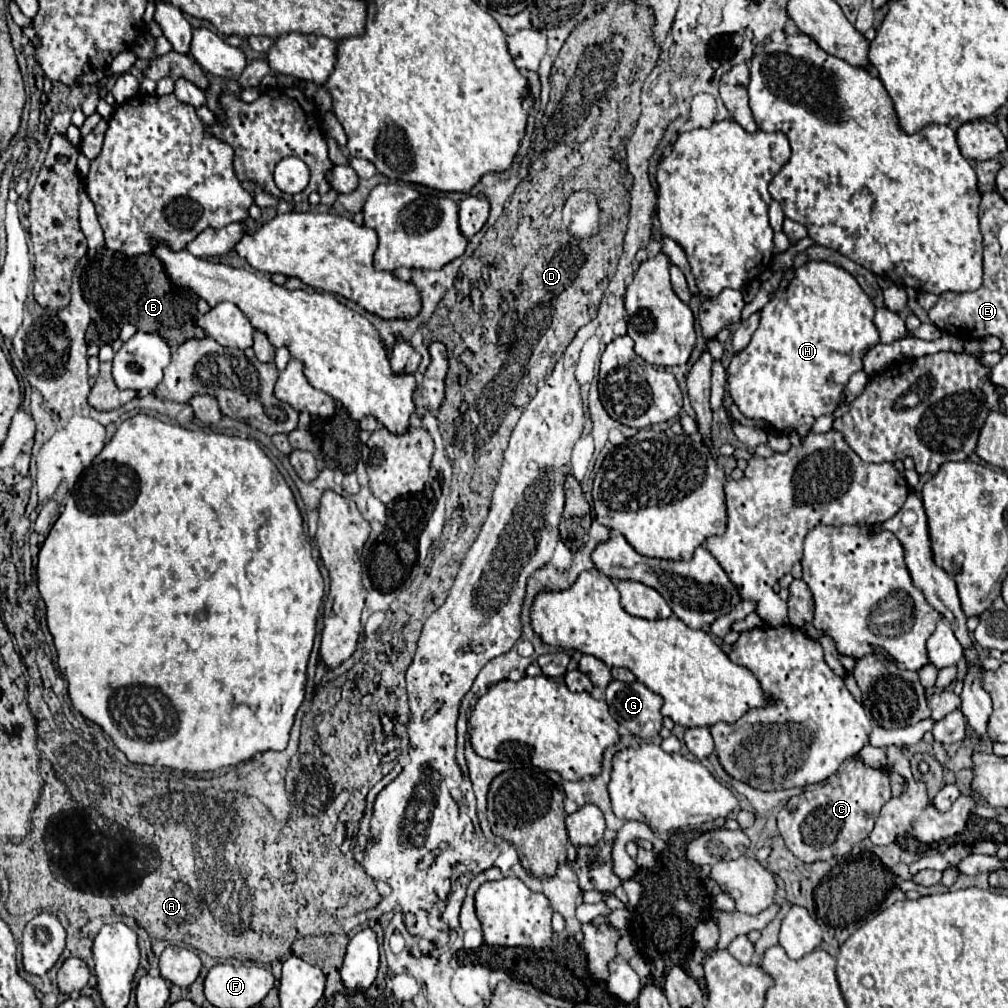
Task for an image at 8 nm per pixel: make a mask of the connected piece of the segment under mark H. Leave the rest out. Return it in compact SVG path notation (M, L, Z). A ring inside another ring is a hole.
M809 261L803 267L789 267L779 289L761 309L761 321L751 337L751 343L733 357L727 369L733 403L745 417L769 421L775 431L787 433L789 429L795 429L801 437L807 435L817 417L831 413L839 405L849 377L863 367L863 355L879 343L873 315L873 301L859 287L857 279L843 267L827 261Z

